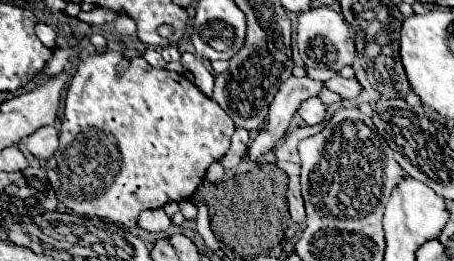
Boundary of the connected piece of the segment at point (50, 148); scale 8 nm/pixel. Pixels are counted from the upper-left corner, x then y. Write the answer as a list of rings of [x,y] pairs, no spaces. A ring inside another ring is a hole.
[[[47,125],[47,127],[41,127],[25,139],[25,147],[37,157],[37,159],[49,159],[55,149],[57,149],[57,131],[55,127]]]

